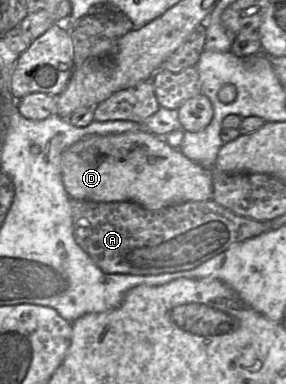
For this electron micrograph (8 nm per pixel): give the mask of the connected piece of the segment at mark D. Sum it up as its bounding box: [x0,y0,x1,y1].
[61,131,213,210]

